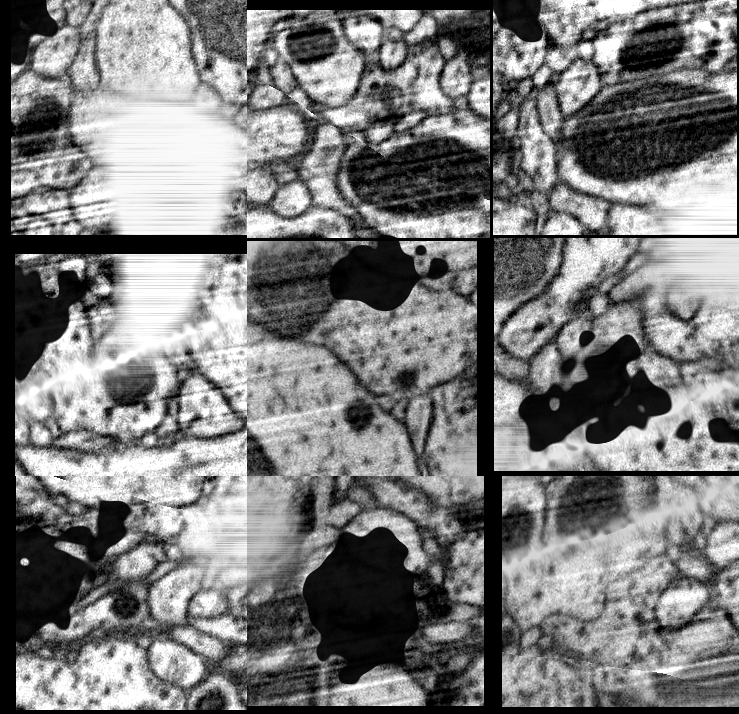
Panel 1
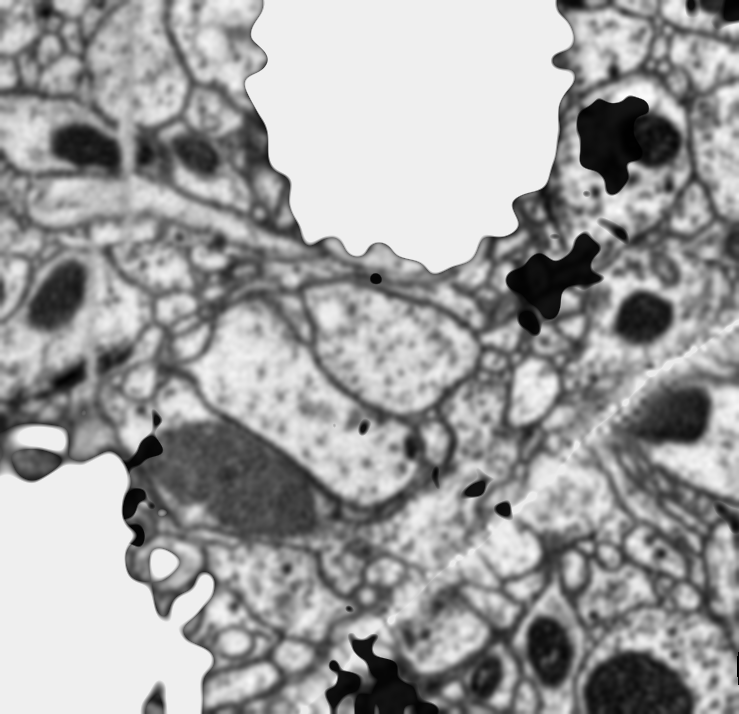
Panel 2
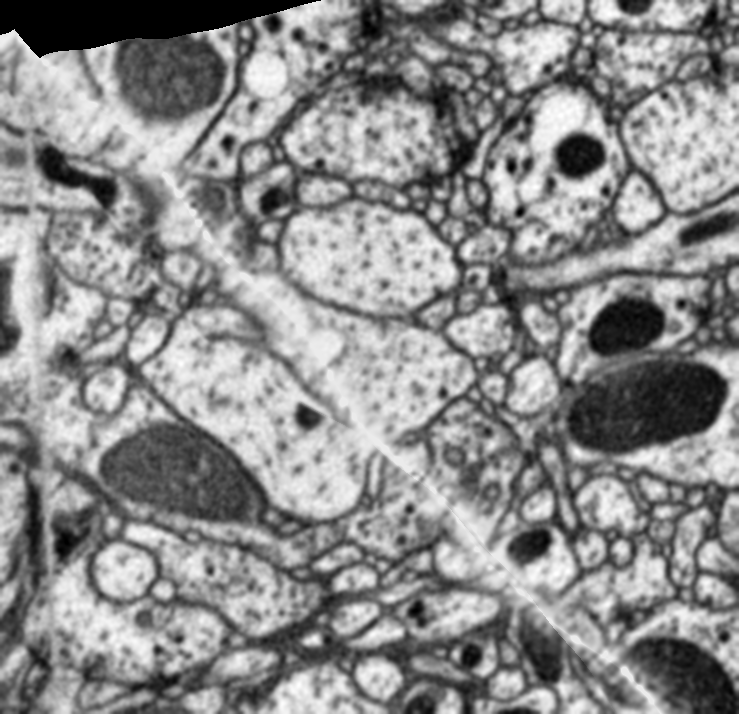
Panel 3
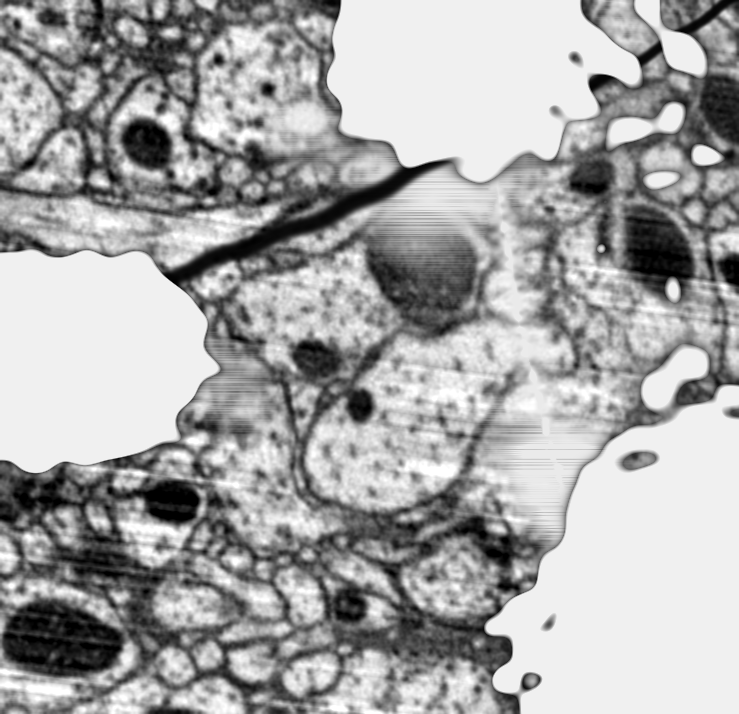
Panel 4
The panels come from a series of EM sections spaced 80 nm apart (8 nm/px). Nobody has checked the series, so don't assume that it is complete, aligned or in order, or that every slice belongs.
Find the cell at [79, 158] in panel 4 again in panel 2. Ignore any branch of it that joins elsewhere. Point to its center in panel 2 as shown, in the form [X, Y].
[692, 212]

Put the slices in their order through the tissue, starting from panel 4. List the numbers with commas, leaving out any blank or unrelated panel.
4, 1, 3, 2

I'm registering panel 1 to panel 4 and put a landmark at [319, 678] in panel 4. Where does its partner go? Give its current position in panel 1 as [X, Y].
[163, 671]

